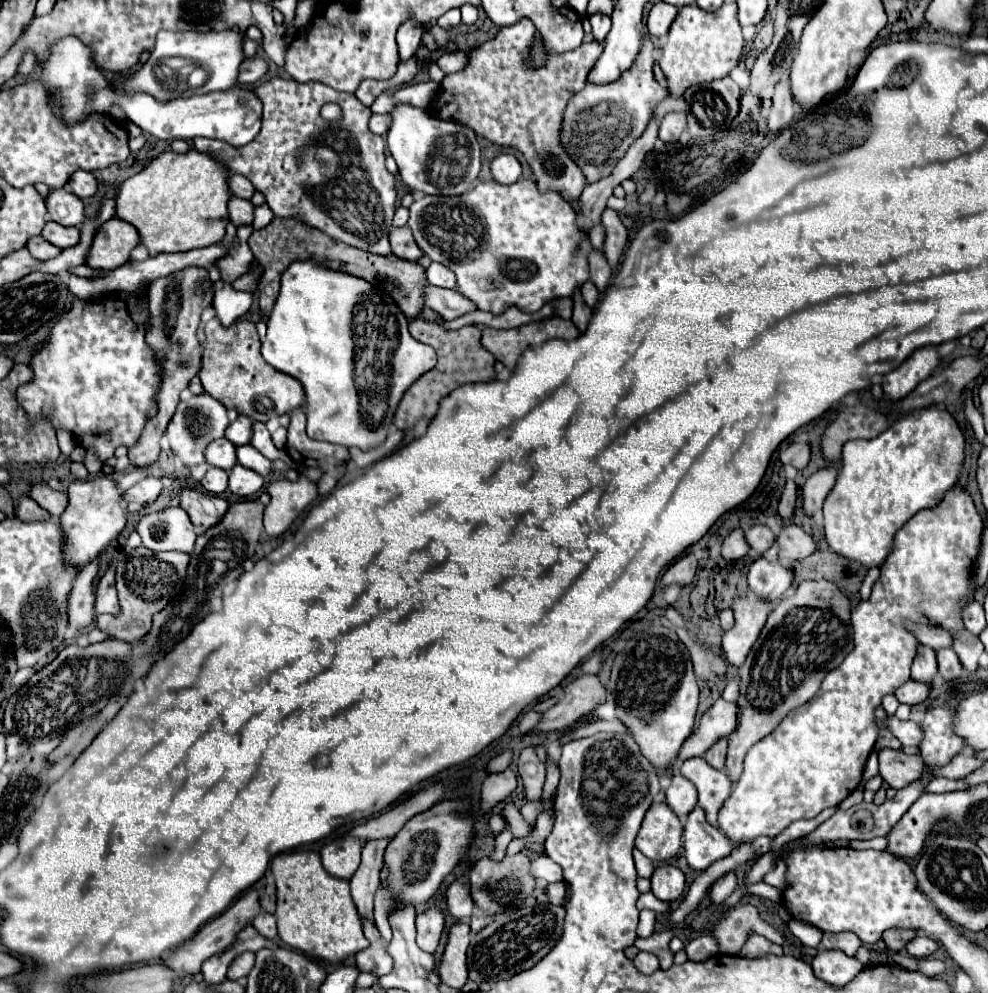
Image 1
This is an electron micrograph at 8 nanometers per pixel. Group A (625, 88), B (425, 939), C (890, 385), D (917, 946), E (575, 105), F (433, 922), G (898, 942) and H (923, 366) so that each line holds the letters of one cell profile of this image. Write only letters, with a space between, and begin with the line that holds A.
A E
B F
C H
D
G

